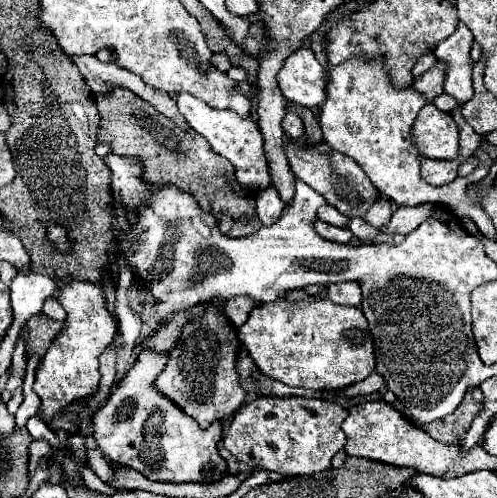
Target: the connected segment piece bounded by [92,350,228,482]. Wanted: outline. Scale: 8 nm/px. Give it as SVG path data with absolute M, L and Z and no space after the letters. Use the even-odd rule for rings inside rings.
M144 350L136 358L132 368L126 372L126 376L118 382L116 390L110 394L108 402L92 418L96 442L102 450L102 454L108 456L112 462L122 464L122 466L130 466L130 468L138 470L140 474L144 474L148 480L156 480L156 482L214 482L220 476L224 476L228 470L226 460L218 452L218 442L222 440L222 424L208 426L208 428L200 430L198 422L192 416L182 414L180 408L170 398L164 398L164 394L160 394L154 388L154 380L158 378L160 370L164 370L166 364L168 364L168 352L156 354L156 350Z

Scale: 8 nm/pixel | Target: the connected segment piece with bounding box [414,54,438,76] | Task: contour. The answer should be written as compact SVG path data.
M424 54L418 62L416 62L416 66L414 66L414 76L420 76L420 74L424 74L426 70L430 70L430 66L432 64L436 64L438 62L438 58L434 56L434 54Z

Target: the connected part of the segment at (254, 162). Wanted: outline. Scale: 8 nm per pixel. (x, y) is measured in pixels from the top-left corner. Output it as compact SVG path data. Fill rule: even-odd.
M178 94L178 110L188 120L188 124L202 134L216 154L230 160L230 164L236 170L236 180L248 188L248 190L266 190L270 186L270 174L268 174L268 162L264 158L264 140L258 130L258 120L254 118L240 118L238 114L232 114L232 110L216 110L210 108L206 102L200 102L198 98L190 94Z

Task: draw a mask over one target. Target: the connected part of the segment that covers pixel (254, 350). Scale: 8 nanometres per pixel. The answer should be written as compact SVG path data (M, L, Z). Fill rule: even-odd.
M282 296L276 302L258 304L240 326L238 338L266 376L288 386L338 390L374 372L374 344L362 310L334 304L330 298L312 296L292 302Z

